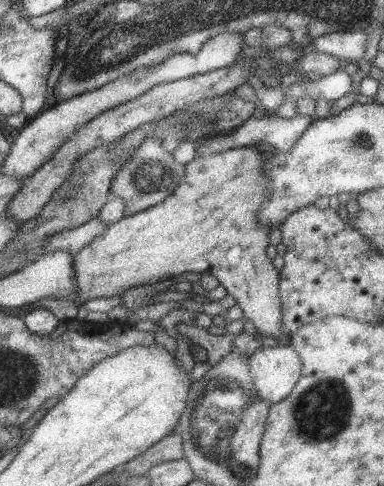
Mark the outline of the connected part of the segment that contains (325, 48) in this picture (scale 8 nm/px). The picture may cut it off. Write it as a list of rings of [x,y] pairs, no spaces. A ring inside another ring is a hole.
[[[366,30],[331,32],[316,36],[311,40],[314,50],[323,54],[336,56],[347,62],[355,62],[364,55]]]

